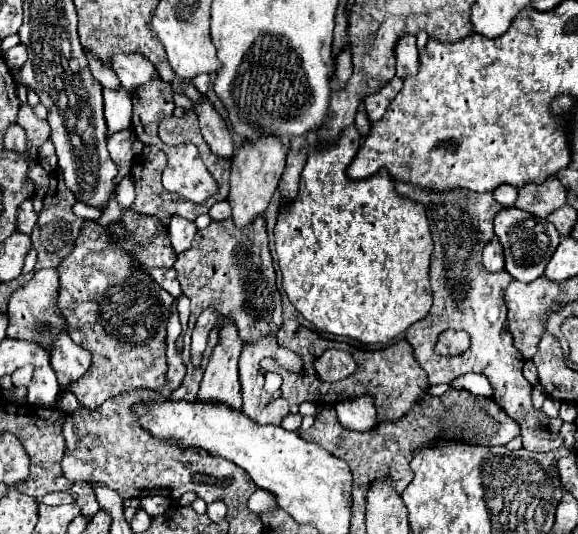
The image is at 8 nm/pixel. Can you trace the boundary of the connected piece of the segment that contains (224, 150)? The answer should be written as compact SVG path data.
M182 85L180 91L192 99L194 109L200 117L200 131L204 141L208 143L208 147L212 149L214 155L228 159L234 155L234 143L232 143L232 135L228 131L226 121L216 113L216 109L204 99L200 103L200 93L196 91L194 85Z

